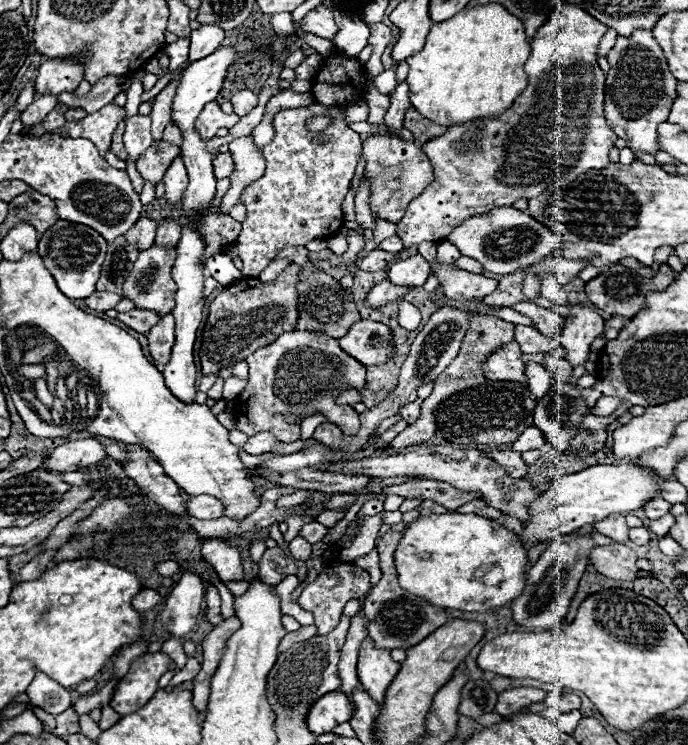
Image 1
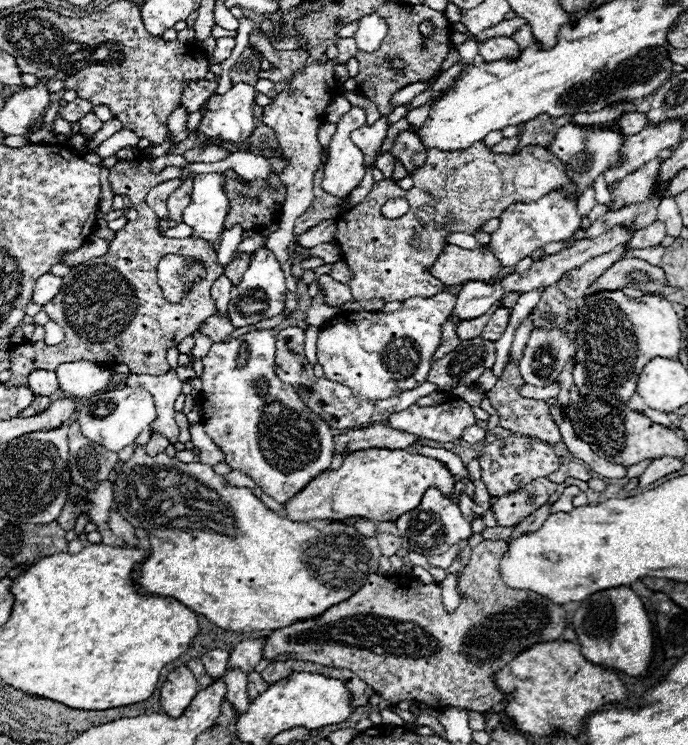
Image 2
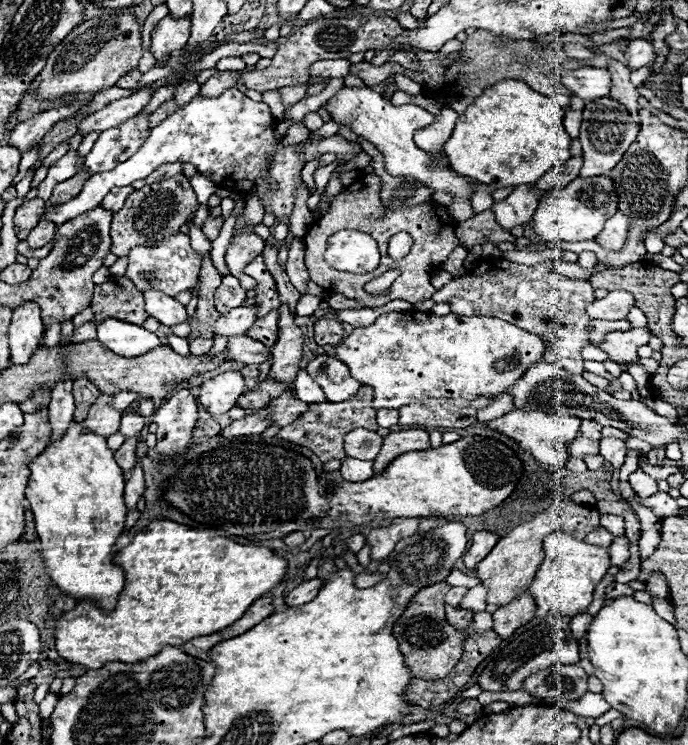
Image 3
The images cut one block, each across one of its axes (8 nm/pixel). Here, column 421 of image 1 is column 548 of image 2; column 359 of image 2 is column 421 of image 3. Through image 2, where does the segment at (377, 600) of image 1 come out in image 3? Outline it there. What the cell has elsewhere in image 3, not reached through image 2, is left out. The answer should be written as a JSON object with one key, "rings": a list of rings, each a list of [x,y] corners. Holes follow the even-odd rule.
{"rings":[[[438,582],[438,584],[424,588],[410,600],[408,608],[394,624],[392,632],[400,644],[404,662],[408,664],[412,676],[422,676],[426,680],[438,680],[440,676],[446,676],[448,672],[452,672],[452,668],[462,656],[464,636],[448,624],[446,614],[444,614],[444,596],[448,590],[450,590],[450,584],[446,582]]]}

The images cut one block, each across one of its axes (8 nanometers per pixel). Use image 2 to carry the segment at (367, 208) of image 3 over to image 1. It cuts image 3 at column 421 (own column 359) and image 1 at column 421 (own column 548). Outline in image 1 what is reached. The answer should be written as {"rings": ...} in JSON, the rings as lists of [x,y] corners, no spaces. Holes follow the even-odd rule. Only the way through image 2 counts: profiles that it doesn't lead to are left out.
{"rings":[[[370,136],[362,144],[366,156],[366,176],[370,178],[370,208],[378,218],[400,222],[408,204],[434,180],[434,170],[426,154],[412,142],[394,136]]]}

